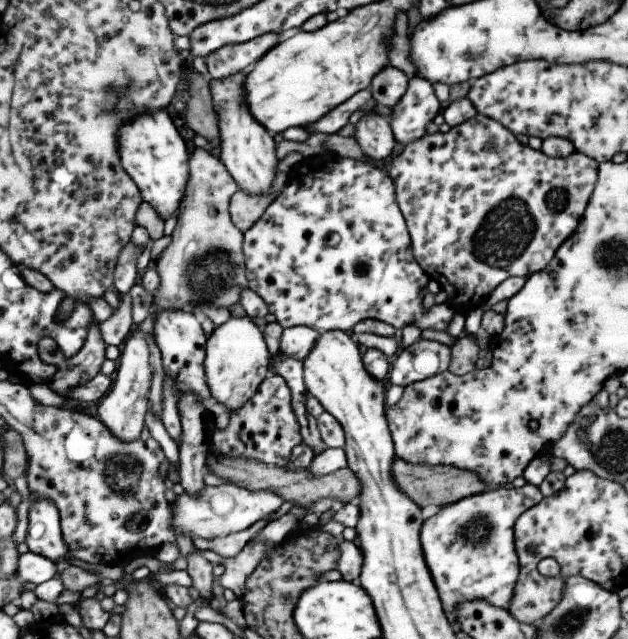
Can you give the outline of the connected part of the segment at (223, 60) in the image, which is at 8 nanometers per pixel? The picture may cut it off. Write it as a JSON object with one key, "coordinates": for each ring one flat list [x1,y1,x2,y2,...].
{"coordinates":[[269,32,242,44,231,44,206,58,209,78,224,78,238,71,249,71,270,49,279,43,279,34]]}

